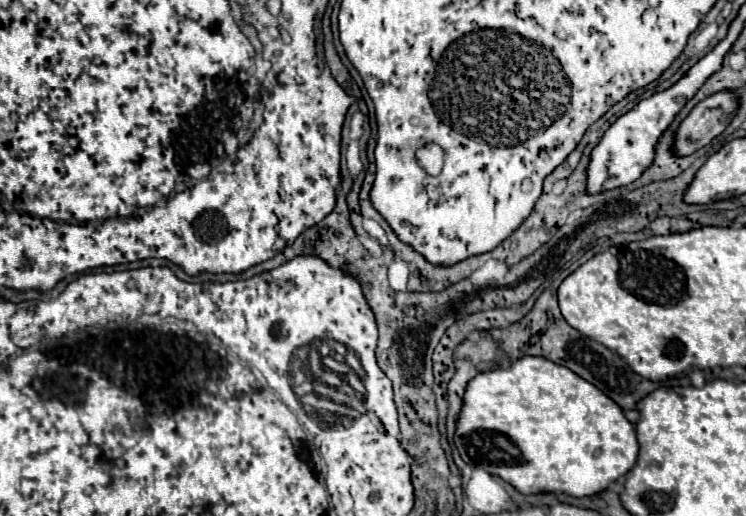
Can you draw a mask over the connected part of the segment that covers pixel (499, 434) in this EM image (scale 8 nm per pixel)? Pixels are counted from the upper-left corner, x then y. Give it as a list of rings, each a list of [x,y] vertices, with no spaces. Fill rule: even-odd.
[[[536,356],[514,360],[508,370],[482,372],[468,382],[454,444],[466,464],[500,476],[522,494],[564,492],[574,498],[594,496],[604,492],[620,476],[626,476],[638,460],[634,424],[628,422],[622,408],[566,366]]]

